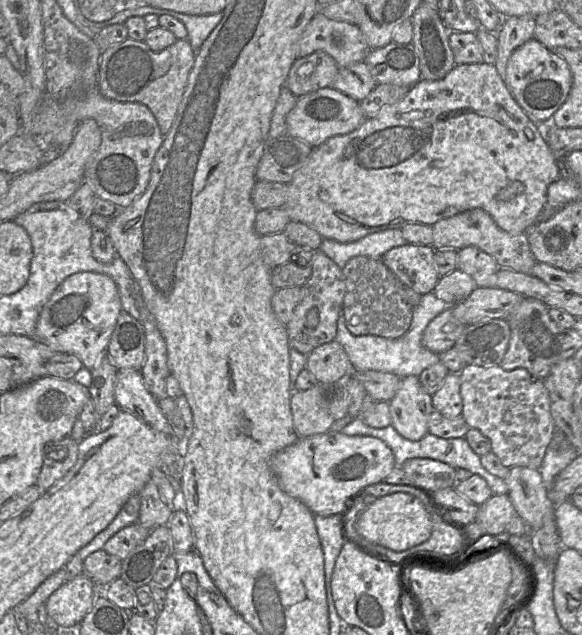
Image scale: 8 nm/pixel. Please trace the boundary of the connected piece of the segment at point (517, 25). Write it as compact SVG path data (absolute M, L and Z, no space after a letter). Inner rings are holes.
M514 16L503 19L502 26L496 32L498 55L496 70L506 84L506 68L509 57L515 49L534 38L536 23L532 16Z

